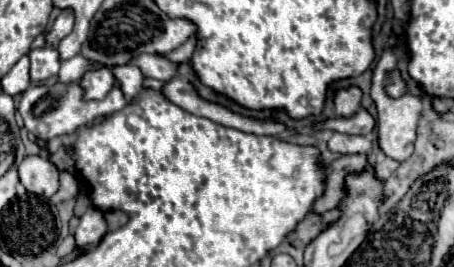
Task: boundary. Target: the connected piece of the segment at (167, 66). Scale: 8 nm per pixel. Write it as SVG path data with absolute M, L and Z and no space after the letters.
M141 53L137 57L131 57L127 65L139 67L143 77L153 77L153 79L159 79L159 81L167 81L167 79L175 77L175 69L177 69L163 55L149 55L149 53Z

